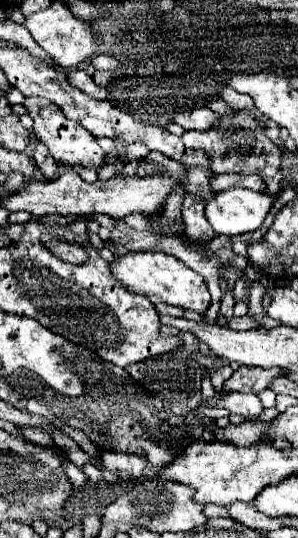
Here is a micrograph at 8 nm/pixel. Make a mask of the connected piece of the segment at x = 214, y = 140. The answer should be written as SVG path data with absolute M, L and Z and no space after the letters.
M232 110L232 114L222 116L208 130L186 130L182 140L186 148L200 148L208 154L210 170L214 174L258 174L268 184L270 196L280 192L282 148L266 136L264 122L252 116L248 110Z

